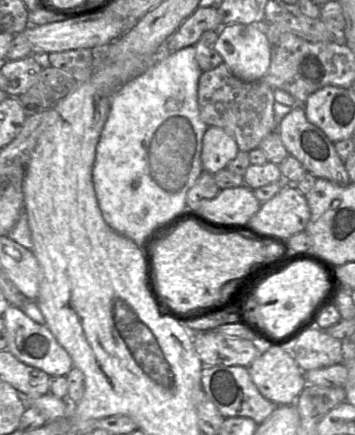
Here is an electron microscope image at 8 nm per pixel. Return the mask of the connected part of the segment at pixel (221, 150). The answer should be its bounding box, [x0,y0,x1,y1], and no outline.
[201,126,238,174]

